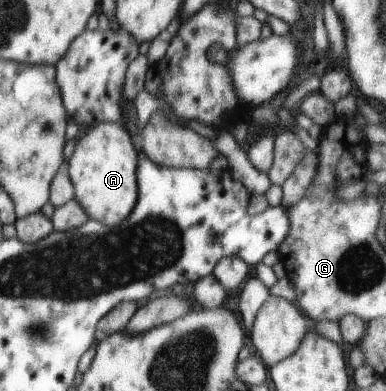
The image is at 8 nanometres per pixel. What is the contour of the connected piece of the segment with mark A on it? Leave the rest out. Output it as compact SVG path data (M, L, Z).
M101 122L76 137L67 171L73 184L75 199L90 219L114 226L129 217L138 196L138 161L137 150L121 122Z

